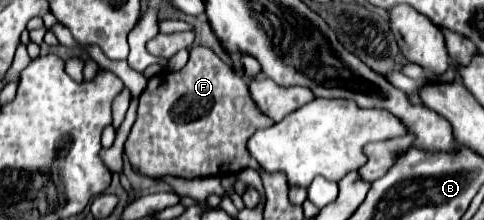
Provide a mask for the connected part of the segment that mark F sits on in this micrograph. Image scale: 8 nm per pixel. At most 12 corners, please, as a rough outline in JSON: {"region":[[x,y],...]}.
{"region":[[193,46],[149,78],[125,142],[151,178],[235,174],[273,122]]}

